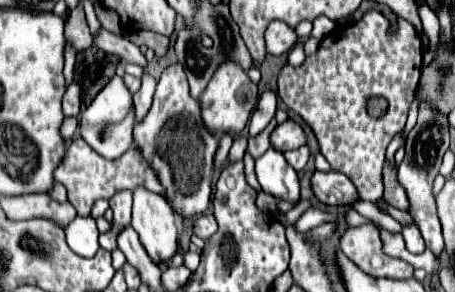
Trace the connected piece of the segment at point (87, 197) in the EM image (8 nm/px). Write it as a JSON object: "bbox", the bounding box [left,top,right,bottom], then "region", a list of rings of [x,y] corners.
{"bbox":[53,135,163,215],"region":[[[79,135],[73,137],[73,143],[65,151],[65,159],[59,163],[59,167],[53,173],[53,177],[55,177],[55,181],[59,181],[59,183],[63,183],[67,187],[69,203],[77,209],[79,215],[89,215],[91,205],[97,199],[111,199],[121,189],[145,187],[145,189],[155,191],[155,193],[163,191],[159,179],[155,177],[155,173],[151,171],[151,167],[145,163],[145,159],[141,157],[141,153],[139,153],[137,147],[131,147],[119,159],[109,161],[109,159],[103,159],[99,153],[95,153]]]}

